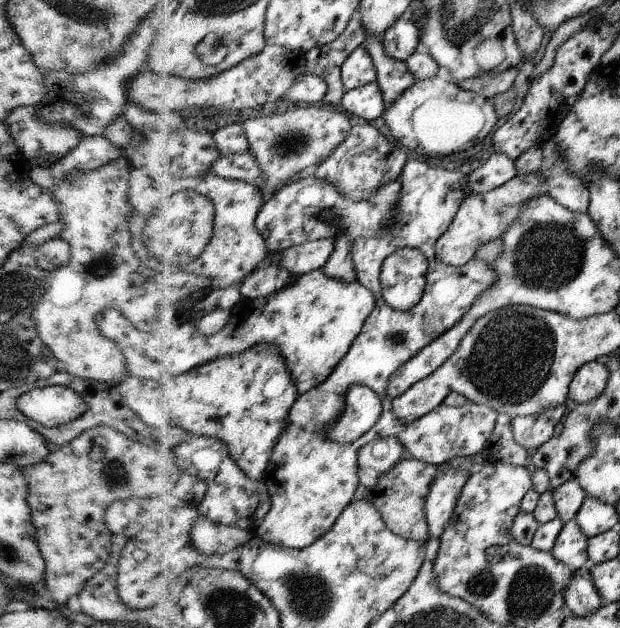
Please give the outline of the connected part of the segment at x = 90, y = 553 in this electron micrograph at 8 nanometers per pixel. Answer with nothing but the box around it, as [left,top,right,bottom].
[22,425,185,603]

